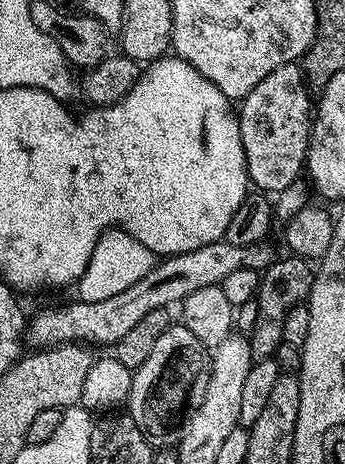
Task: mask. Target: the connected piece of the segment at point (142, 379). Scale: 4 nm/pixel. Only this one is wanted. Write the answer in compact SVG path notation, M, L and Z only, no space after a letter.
M182 323L169 324L168 330L154 343L146 363L138 367L132 374L132 386L126 402L127 416L138 423L138 431L153 447L175 447L180 443L184 433L184 422L192 416L193 409L200 404L202 395L206 395L206 383L212 374L209 350Z

